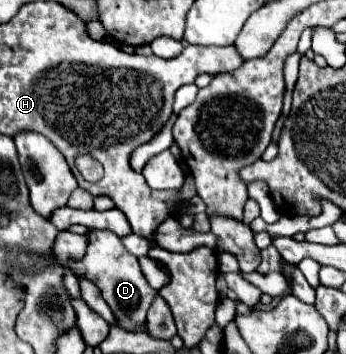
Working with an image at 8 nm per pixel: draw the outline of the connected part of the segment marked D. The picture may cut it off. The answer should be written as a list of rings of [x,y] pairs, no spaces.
[[[104,229],[92,231],[86,255],[80,261],[76,261],[72,269],[76,269],[76,273],[86,275],[88,279],[92,279],[98,285],[104,301],[112,309],[116,323],[122,329],[136,331],[138,327],[142,327],[146,323],[146,313],[156,297],[156,291],[148,285],[148,281],[144,279],[144,275],[140,271],[138,259],[124,249],[118,235],[114,235],[112,231],[104,231]]]

